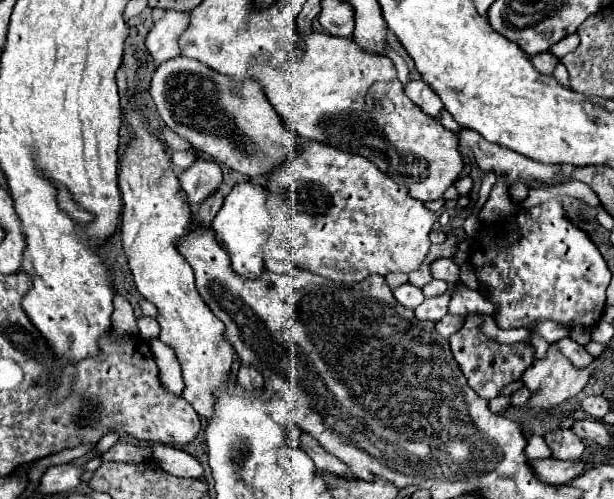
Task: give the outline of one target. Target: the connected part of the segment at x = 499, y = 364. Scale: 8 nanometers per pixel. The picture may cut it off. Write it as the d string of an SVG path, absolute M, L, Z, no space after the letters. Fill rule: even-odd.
M469 314L463 328L449 338L449 344L451 344L451 352L453 352L461 372L465 374L469 386L481 398L491 400L491 398L499 396L499 390L503 386L521 378L519 372L523 374L525 368L533 362L533 346L523 344L523 342L519 342L519 344L497 344L493 340L487 340L479 332L479 324L481 324L481 320L477 318L477 314Z

